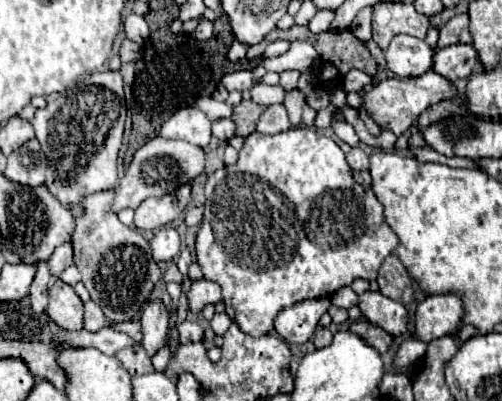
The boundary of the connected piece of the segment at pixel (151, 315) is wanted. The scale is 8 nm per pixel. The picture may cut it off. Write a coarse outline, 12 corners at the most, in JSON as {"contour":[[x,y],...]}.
{"contour":[[149,301],[141,315],[149,357],[165,343],[167,307]]}

